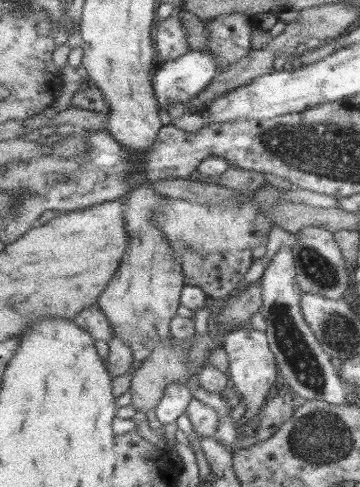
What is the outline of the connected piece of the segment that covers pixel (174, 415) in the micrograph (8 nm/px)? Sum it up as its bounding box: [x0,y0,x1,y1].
[155,383,193,425]

